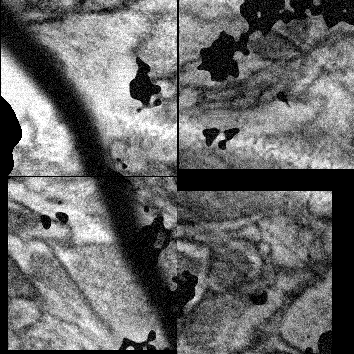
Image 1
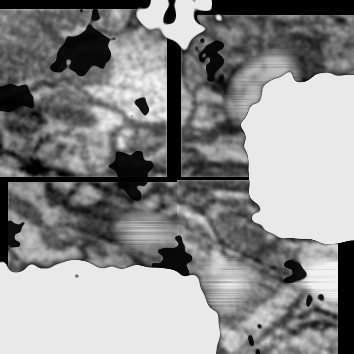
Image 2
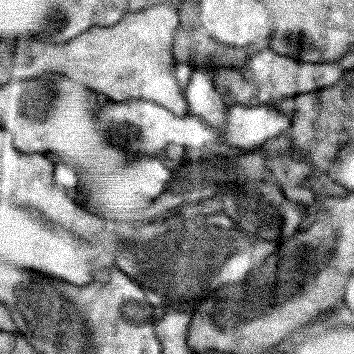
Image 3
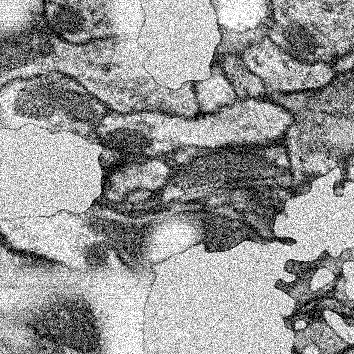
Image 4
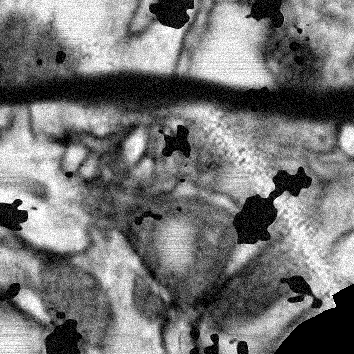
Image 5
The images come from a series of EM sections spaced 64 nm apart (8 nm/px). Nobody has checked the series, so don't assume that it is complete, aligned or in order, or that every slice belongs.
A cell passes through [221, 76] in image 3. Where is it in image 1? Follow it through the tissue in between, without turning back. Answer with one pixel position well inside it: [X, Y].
[184, 98]

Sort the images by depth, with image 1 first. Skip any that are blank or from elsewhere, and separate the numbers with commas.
1, 2, 5, 4, 3

